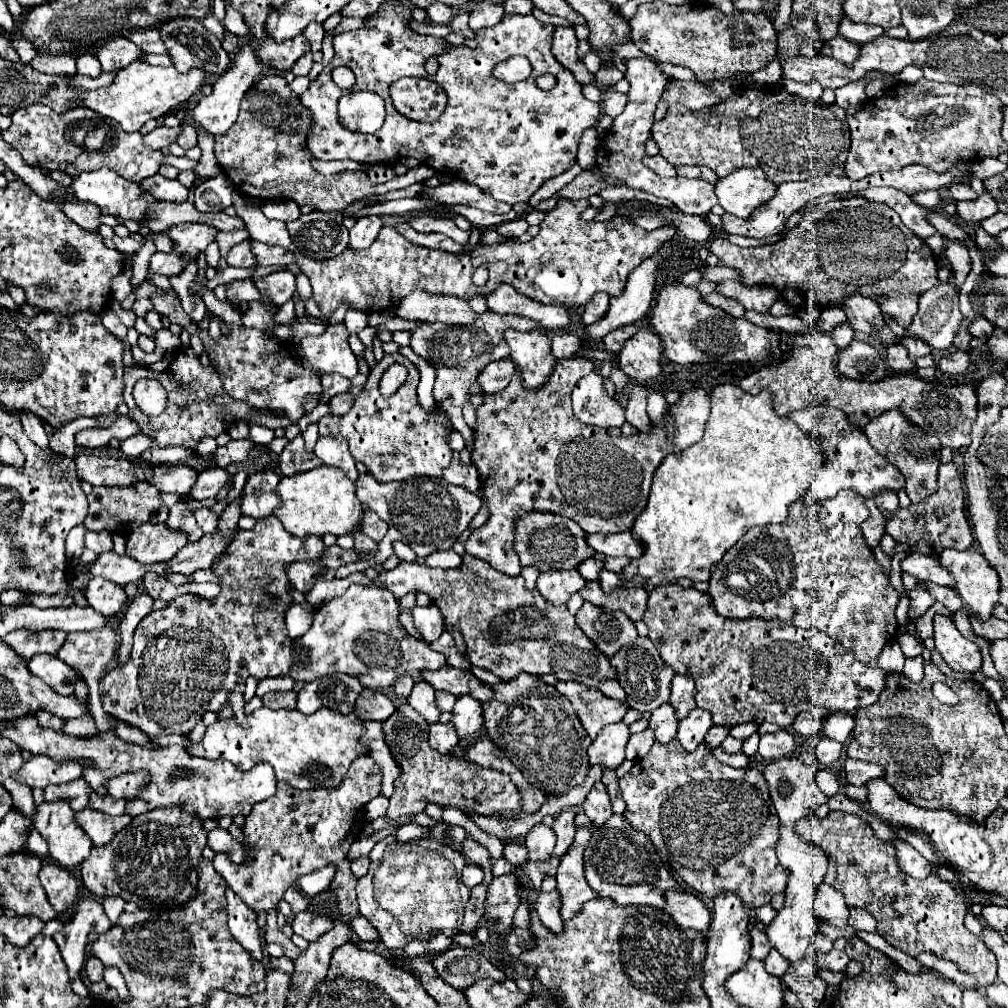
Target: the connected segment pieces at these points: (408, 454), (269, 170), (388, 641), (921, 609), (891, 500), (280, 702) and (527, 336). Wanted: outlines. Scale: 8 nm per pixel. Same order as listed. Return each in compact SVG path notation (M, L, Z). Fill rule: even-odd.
M391 353L385 355L379 363L375 363L375 367L369 373L369 379L365 381L361 393L355 397L355 403L351 407L351 411L343 417L323 417L319 423L319 435L343 435L349 441L349 449L351 455L365 463L365 467L369 469L369 473L379 481L399 481L399 479L409 479L413 475L429 475L429 477L441 477L443 469L453 461L453 449L449 447L449 435L453 431L451 427L451 419L447 419L447 415L443 415L443 411L425 411L417 399L417 385L419 385L419 371L411 369L411 361L401 355L401 353ZM391 363L403 363L409 369L407 381L397 389L397 393L393 393L389 399L381 397L377 387L379 387L379 377L383 375L383 371L391 365Z
M265 75L243 97L235 125L225 135L215 139L215 157L237 191L259 199L291 199L297 205L317 207L317 211L339 211L363 195L405 189L413 183L435 177L435 171L425 165L409 169L405 175L393 177L381 185L371 185L367 175L359 171L325 177L313 171L309 163L311 155L305 147L309 125L311 115L303 109L299 97L289 89L287 81L281 75Z
M351 585L341 597L331 599L329 603L321 605L315 611L315 619L311 629L297 639L299 645L307 647L311 653L311 665L307 669L297 667L297 663L291 667L291 677L295 681L313 681L317 677L327 677L329 673L347 673L351 677L357 677L363 687L369 689L383 689L397 681L403 673L419 673L423 669L439 669L447 667L445 655L429 649L427 643L421 643L413 639L405 627L399 621L399 601L391 591L383 587L363 587L363 585Z
M919 583L913 591L907 591L909 593L909 597L911 597L911 607L909 607L909 615L911 615L911 619L915 621L919 615L923 615L933 603L935 603L935 599L925 591L925 587Z
M889 491L889 497L875 501L875 505L877 505L877 507L881 507L881 509L885 509L885 511L891 511L891 513L895 513L895 509L899 507L897 493L891 493L891 491Z
M291 691L291 693L287 693L287 695L281 693L275 701L271 701L271 703L267 701L265 705L271 705L271 707L291 707L291 709L293 709L293 707L295 707L295 695L297 695L295 691Z
M507 329L505 341L511 347L511 359L523 377L523 387L531 391L543 387L557 363L551 355L551 341L545 333Z

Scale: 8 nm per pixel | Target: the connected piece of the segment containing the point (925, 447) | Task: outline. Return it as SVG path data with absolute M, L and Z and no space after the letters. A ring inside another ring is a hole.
M895 407L895 411L883 411L883 415L877 415L867 423L863 429L865 435L869 437L871 447L883 455L887 461L897 465L897 469L905 477L905 491L911 499L911 503L921 503L927 497L931 497L937 491L937 469L941 465L941 443L935 435L923 431L921 427L915 427L911 419Z

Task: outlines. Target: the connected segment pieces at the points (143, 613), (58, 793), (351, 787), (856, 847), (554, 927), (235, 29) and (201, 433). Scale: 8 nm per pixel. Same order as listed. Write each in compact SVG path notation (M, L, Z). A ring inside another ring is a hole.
M139 593L137 597L133 597L133 601L129 603L123 619L119 621L117 627L117 635L119 635L119 647L117 647L117 663L123 665L127 663L129 651L131 651L131 639L133 639L133 631L137 627L137 623L147 617L153 611L153 597L147 593Z
M81 777L81 779L75 779L71 783L65 783L61 787L47 787L45 801L55 801L61 797L61 799L69 801L69 805L75 813L79 813L79 811L89 809L91 793L95 793L95 789L91 789L91 785Z
M361 755L355 759L341 783L341 787L323 791L323 797L315 797L315 789L301 791L289 783L279 781L275 797L261 801L245 817L243 837L249 861L233 863L229 853L217 853L213 865L223 875L227 885L251 905L253 911L277 909L283 893L295 885L295 879L311 873L327 863L337 863L337 873L329 891L315 895L315 911L337 915L345 921L359 915L355 903L355 875L349 869L347 851L357 841L365 827L365 805L377 795L377 765L371 757Z
M831 811L825 819L801 819L795 825L795 833L807 843L823 847L823 851L835 861L837 879L833 887L843 893L849 907L863 907L877 919L877 933L889 945L909 957L929 951L941 959L953 961L959 971L977 979L977 989L995 981L995 955L963 925L963 917L967 913L965 897L957 893L951 883L935 875L925 881L917 881L901 871L893 843L879 841L865 819L855 813Z
M541 891L537 895L535 911L537 911L541 923L553 933L561 933L561 929L563 929L563 919L559 915L559 907L561 907L559 891L549 891L549 893Z
M227 9L227 17L225 17L223 25L225 25L225 29L227 29L229 33L233 33L233 35L241 35L241 37L251 39L251 33L249 33L249 29L245 27L245 23L243 23L243 19L241 19L241 15L239 15L237 11Z
M183 347L175 351L175 359L163 373L143 371L141 367L135 367L135 365L131 369L127 369L127 373L125 373L125 403L129 405L129 417L139 423L139 427L145 435L149 435L157 441L157 447L179 445L185 449L195 449L201 437L217 437L217 435L225 433L233 421L245 421L247 411L249 411L247 403L235 401L223 391L221 379L215 369L211 369L211 367L203 369L199 365L199 359L195 357L193 349L183 349ZM143 377L157 379L169 393L167 407L157 417L145 415L133 399L133 387L135 387L137 379L143 379Z

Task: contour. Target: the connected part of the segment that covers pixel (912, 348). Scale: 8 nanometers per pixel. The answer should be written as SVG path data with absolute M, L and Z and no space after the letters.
M905 337L903 345L909 351L911 361L915 361L915 359L925 357L925 355L931 353L931 347L927 347L927 343L923 343L923 339L917 339L917 337Z

